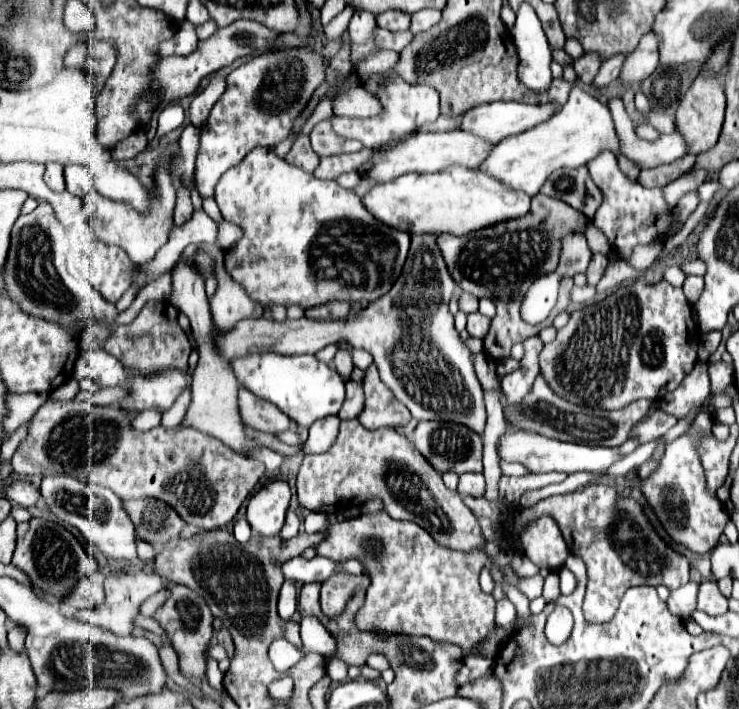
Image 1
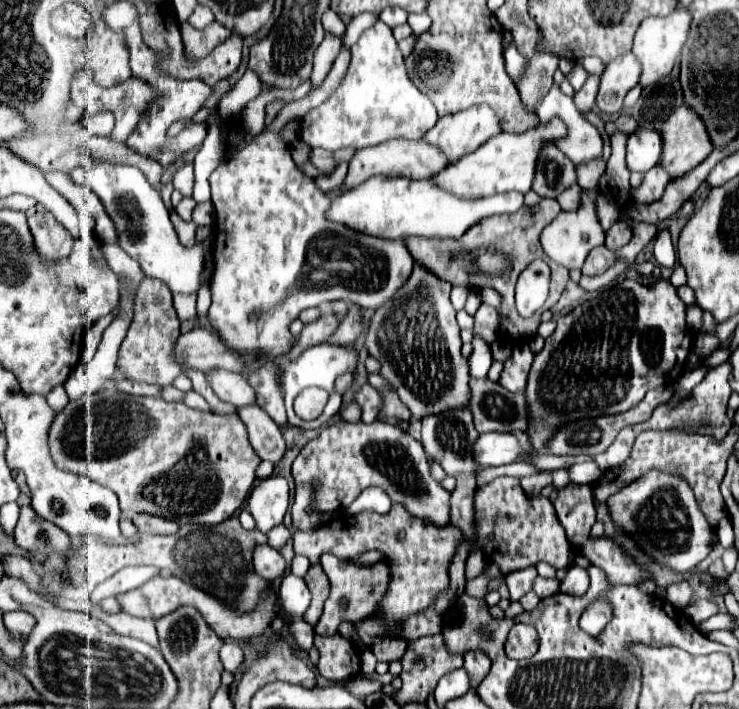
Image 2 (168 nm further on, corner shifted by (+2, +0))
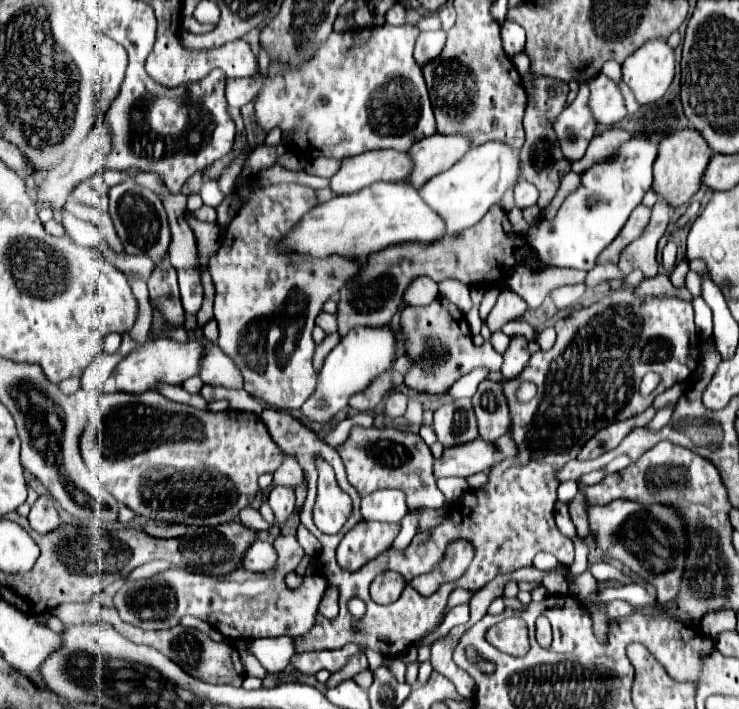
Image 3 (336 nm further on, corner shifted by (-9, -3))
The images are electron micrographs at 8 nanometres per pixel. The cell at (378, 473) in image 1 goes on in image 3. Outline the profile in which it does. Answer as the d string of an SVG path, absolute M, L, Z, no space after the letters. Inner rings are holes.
M352 427L346 443L338 447L338 453L344 461L350 485L362 497L376 489L392 487L402 489L406 493L410 509L440 509L440 503L446 503L432 475L434 457L422 437L416 433L406 433L392 427Z

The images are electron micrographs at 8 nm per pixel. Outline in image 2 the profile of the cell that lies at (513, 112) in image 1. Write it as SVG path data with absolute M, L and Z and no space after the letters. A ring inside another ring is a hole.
M479 104L439 118L435 128L425 134L425 140L439 144L449 160L455 162L459 156L477 150L499 132L501 118L491 108L487 108L487 104Z

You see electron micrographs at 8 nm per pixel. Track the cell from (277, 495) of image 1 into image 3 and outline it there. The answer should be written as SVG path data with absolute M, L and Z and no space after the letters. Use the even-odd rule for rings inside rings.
M280 485L272 487L270 497L268 497L268 505L274 509L278 525L288 521L288 517L294 511L294 501L296 501L296 497L294 497L294 489L292 487L280 487Z

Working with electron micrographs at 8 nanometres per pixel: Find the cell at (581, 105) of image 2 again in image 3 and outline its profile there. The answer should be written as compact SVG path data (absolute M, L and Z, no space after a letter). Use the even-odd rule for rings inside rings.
M580 85L578 97L568 107L564 107L564 111L554 121L554 131L560 149L564 151L564 157L570 161L576 161L584 155L596 131L596 121L586 105L588 93L588 85Z

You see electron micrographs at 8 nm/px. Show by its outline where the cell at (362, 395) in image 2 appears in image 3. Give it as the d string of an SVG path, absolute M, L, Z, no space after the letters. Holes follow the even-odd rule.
M400 391L390 393L388 399L386 399L386 415L388 417L400 417L400 415L404 415L406 403L408 403L408 397L404 393L400 393Z

